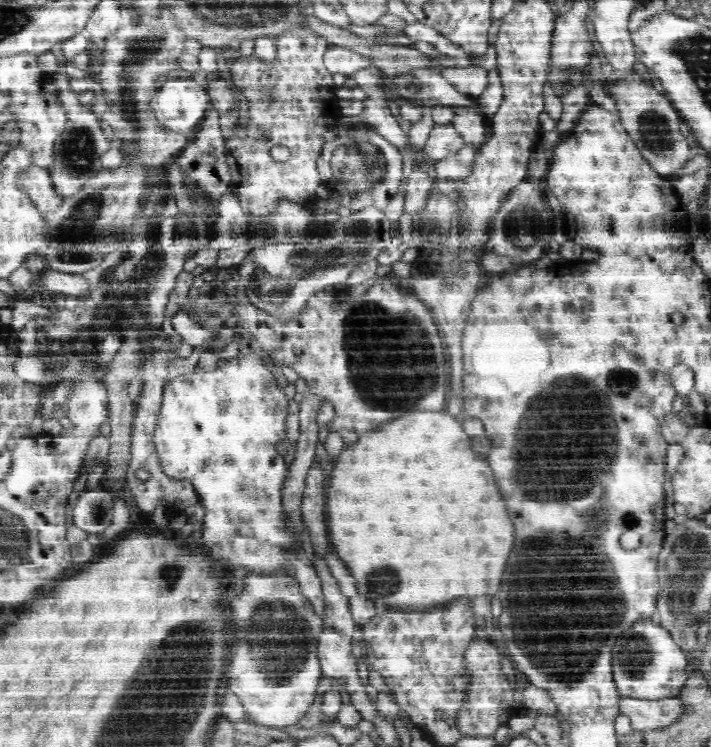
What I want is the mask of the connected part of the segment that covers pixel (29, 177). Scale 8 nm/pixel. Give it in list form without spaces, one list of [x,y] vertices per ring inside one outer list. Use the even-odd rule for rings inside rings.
[[[28,163],[15,176],[17,186],[28,195],[39,211],[51,212],[62,202],[56,198],[48,171],[34,163]]]

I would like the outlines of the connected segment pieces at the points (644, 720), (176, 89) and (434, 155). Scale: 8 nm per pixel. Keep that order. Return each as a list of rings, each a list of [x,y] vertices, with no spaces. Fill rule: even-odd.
[[[676,695],[655,699],[619,696],[617,709],[630,718],[634,729],[649,729],[670,724],[681,713],[681,704]]]
[[[188,76],[170,78],[150,102],[160,124],[166,130],[178,130],[188,134],[204,116],[208,108],[206,88]]]
[[[452,123],[435,124],[424,142],[423,151],[431,159],[440,161],[458,152],[464,143],[464,137]]]

